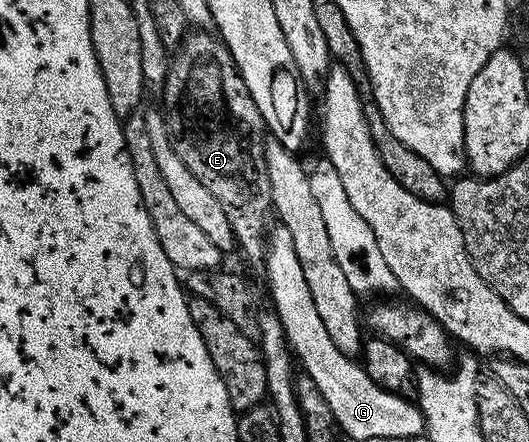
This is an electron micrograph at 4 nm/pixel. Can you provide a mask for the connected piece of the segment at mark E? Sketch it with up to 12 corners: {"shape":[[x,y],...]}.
{"shape":[[190,31],[163,85],[183,166],[257,270],[267,132],[233,56]]}

